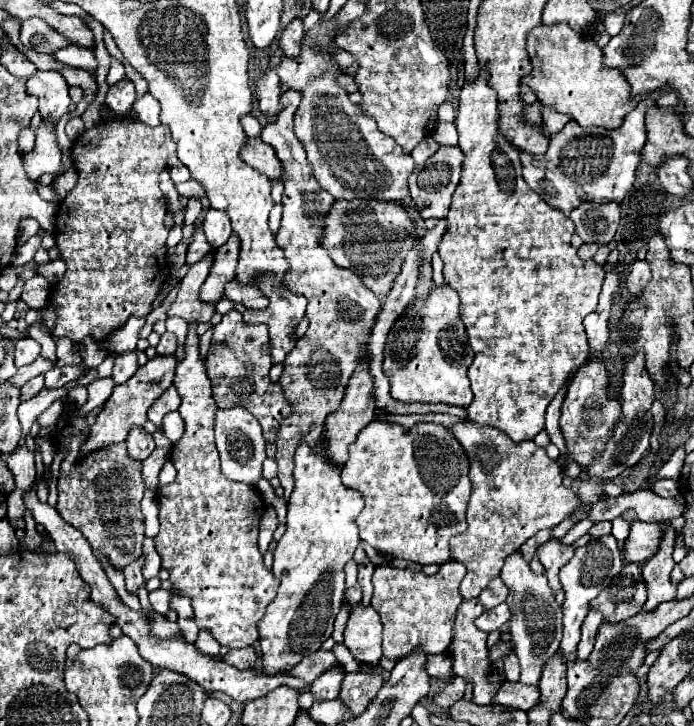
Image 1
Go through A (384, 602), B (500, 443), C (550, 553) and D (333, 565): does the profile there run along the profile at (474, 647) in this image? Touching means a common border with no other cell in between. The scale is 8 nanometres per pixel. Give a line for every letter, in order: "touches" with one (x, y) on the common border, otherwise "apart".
A: touches (453, 625)
B: touches (470, 598)
C: apart
D: apart

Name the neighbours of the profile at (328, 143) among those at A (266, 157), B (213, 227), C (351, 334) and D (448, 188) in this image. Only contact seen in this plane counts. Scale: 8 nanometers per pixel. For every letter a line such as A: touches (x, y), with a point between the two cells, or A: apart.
A: apart
B: apart
C: touches (304, 146)
D: touches (408, 186)

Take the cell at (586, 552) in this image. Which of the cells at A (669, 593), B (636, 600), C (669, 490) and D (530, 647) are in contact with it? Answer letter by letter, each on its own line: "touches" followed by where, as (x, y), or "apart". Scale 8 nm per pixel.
A: apart
B: touches (604, 587)
C: apart
D: touches (562, 628)

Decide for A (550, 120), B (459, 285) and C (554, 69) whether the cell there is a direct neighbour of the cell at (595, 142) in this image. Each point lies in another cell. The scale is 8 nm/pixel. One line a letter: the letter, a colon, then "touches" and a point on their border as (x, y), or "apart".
A: touches (562, 128)
B: touches (534, 190)
C: touches (606, 128)

